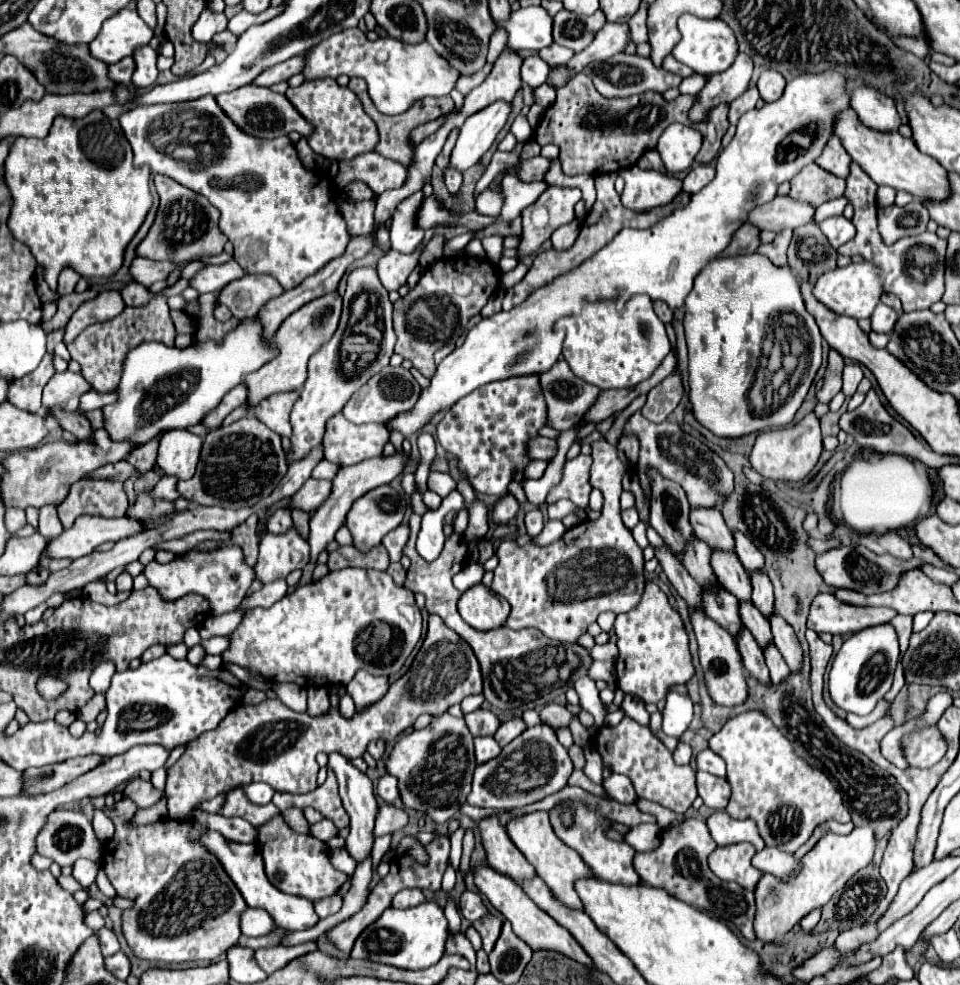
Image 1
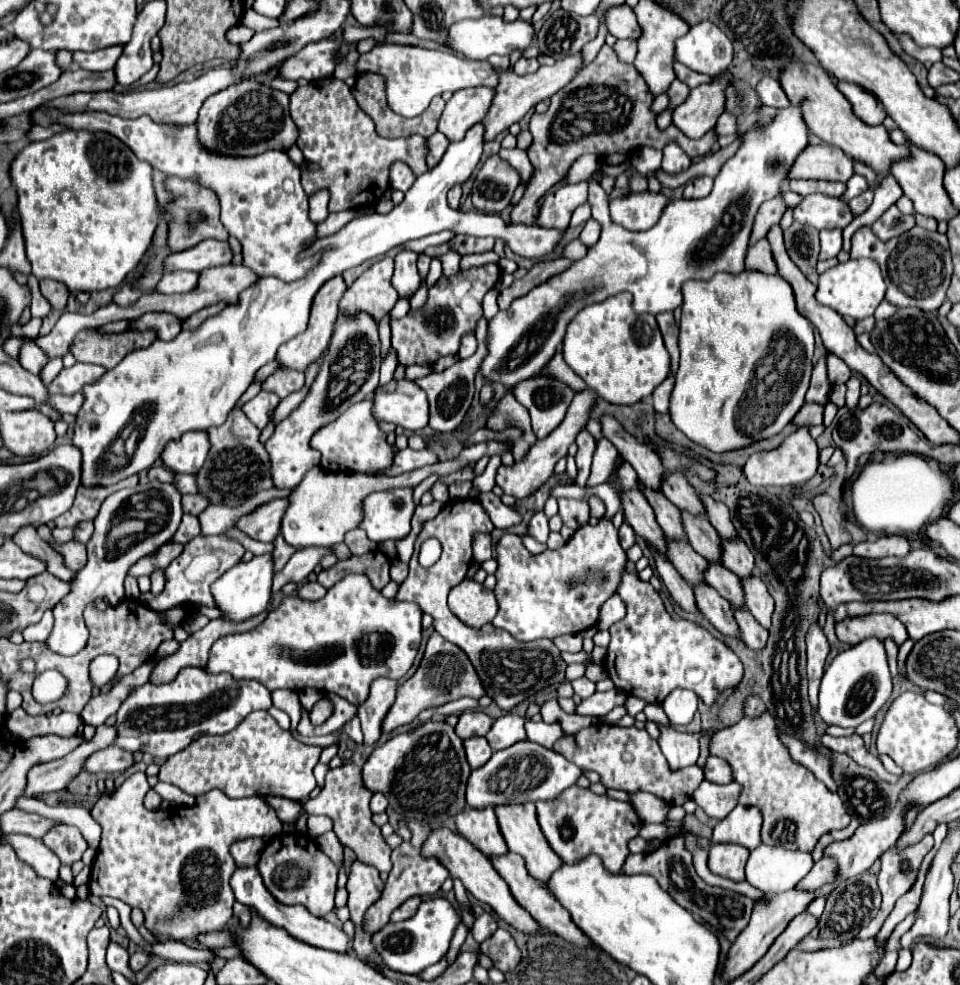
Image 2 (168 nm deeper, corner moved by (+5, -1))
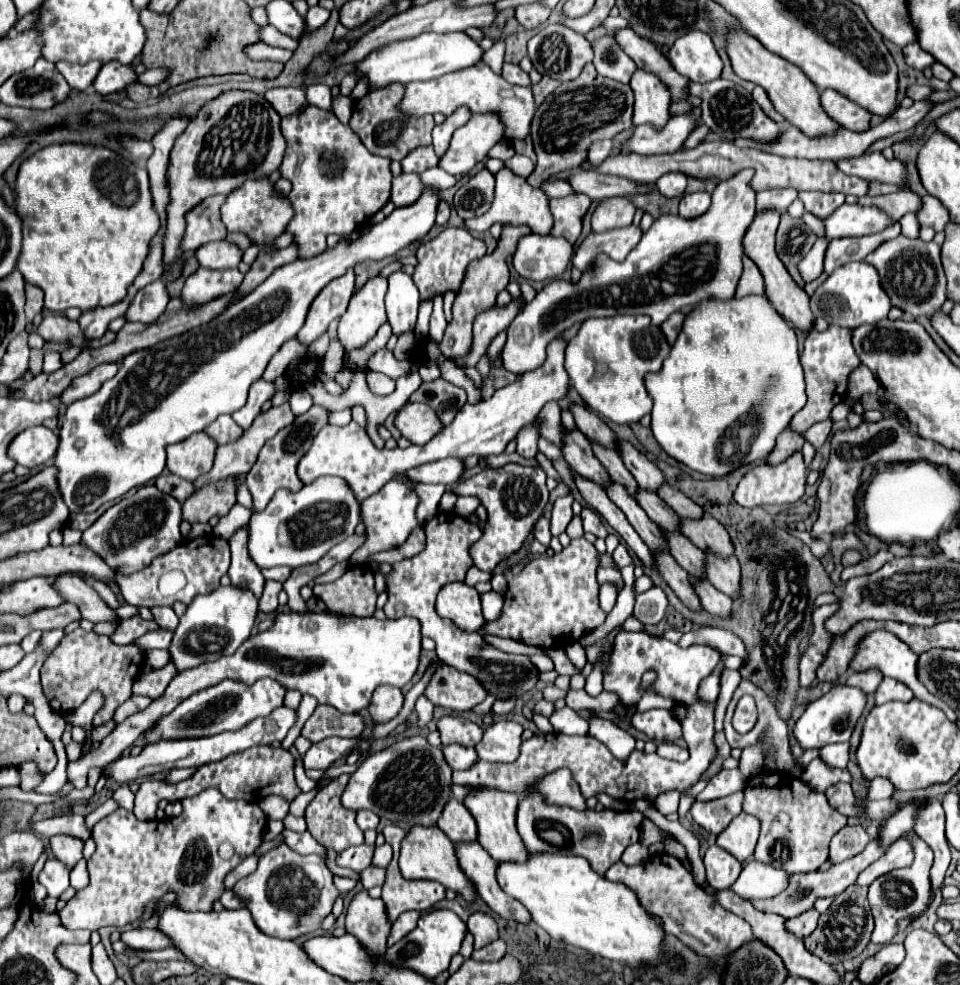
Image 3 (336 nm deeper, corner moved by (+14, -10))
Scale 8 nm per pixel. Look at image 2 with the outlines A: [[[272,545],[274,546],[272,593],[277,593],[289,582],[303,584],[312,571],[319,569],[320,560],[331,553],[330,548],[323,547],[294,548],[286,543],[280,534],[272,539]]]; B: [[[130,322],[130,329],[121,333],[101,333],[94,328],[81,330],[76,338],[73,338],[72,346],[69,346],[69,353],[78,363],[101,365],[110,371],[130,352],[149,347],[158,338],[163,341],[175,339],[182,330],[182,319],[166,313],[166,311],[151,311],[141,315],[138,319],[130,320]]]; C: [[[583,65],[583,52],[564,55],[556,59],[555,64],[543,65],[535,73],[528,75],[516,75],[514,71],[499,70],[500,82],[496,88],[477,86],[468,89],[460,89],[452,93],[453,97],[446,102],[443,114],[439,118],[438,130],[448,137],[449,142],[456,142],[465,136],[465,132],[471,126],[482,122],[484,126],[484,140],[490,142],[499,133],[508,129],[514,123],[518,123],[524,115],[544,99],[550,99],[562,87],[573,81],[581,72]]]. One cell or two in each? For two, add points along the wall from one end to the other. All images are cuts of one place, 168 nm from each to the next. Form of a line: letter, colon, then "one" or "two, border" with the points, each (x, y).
A: two, border (297, 549), (288, 558), (286, 563), (274, 572)
B: two, border (130, 328), (143, 329), (149, 327), (156, 331), (158, 337)
C: two, border (496, 88), (492, 102), (482, 121)

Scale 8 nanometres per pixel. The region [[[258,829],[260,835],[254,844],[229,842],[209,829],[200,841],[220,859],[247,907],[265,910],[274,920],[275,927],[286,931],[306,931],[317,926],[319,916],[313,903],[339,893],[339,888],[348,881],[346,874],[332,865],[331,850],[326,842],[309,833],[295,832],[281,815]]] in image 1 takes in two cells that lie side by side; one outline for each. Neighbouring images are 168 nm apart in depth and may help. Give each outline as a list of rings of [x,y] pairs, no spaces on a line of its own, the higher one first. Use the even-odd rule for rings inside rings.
[[[281,815],[258,829],[260,835],[257,838],[257,844],[265,864],[266,877],[275,888],[283,893],[306,898],[307,901],[314,903],[334,897],[335,894],[339,893],[339,888],[344,885],[344,882],[348,881],[346,874],[336,870],[335,866],[332,865],[332,861],[330,861],[331,850],[326,842],[314,838],[309,833],[299,834],[299,832],[295,832],[294,829],[287,826],[287,822],[284,822]]]
[[[209,829],[201,837],[200,841],[202,845],[215,854],[215,857],[220,859],[224,871],[234,881],[234,885],[237,886],[238,891],[242,894],[247,907],[265,910],[274,920],[275,927],[283,928],[286,931],[306,931],[318,925],[319,916],[315,912],[313,902],[307,901],[306,898],[285,894],[268,881],[265,873],[265,864],[257,843],[241,844],[229,842],[228,839],[222,837],[215,830]]]

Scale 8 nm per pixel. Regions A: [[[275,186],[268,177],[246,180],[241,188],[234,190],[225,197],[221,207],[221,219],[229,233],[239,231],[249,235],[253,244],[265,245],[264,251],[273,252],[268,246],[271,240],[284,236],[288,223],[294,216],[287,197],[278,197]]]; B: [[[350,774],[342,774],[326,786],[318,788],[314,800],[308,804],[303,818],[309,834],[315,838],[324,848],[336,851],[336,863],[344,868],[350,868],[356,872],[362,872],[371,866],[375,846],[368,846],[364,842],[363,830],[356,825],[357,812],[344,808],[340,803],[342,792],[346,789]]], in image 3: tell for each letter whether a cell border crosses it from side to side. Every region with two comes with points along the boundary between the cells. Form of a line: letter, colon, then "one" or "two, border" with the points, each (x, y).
A: one
B: two, border (364, 843), (351, 845), (337, 853)

